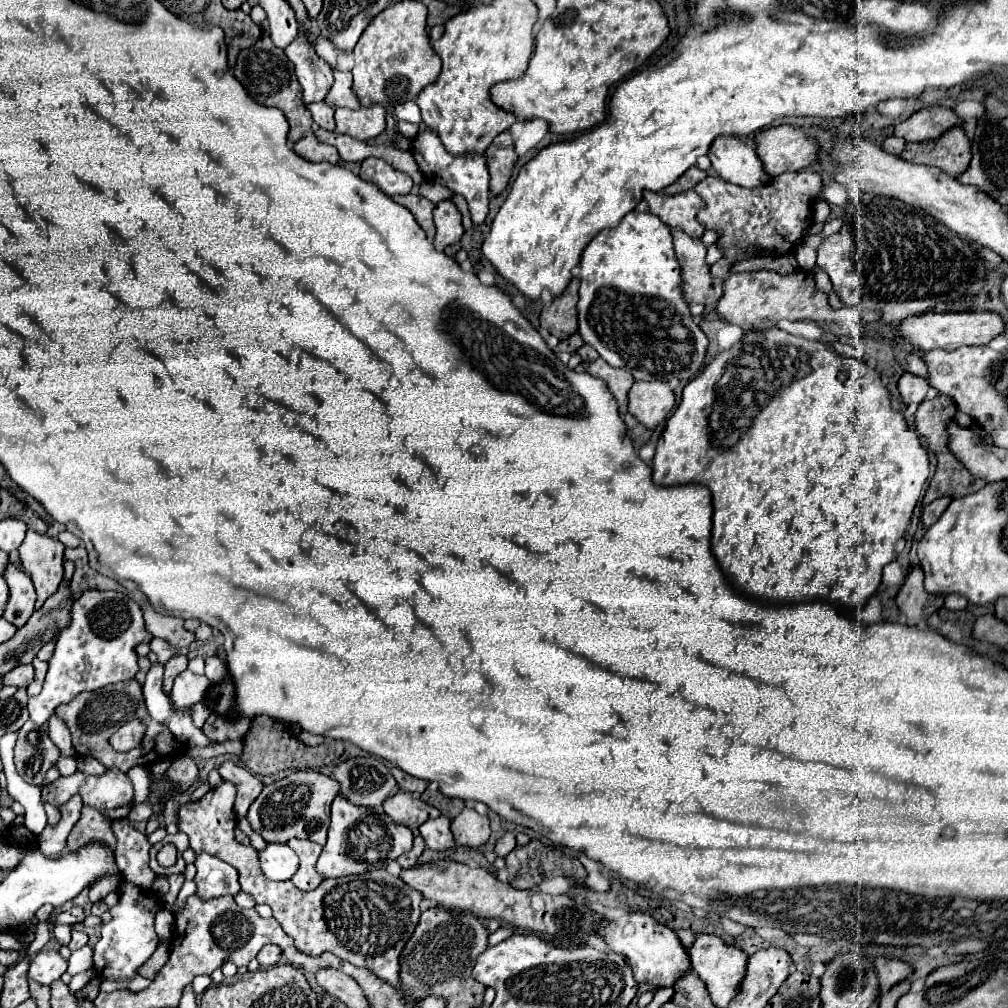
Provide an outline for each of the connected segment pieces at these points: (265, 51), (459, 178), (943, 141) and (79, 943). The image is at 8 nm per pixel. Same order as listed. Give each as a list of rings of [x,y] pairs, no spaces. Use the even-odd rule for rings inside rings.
[[[262,35],[252,47],[240,51],[236,67],[234,67],[234,75],[254,101],[258,101],[260,105],[278,107],[286,115],[290,123],[290,133],[288,133],[290,143],[296,143],[304,133],[312,129],[312,115],[302,103],[302,91],[300,91],[300,83],[296,79],[292,61],[286,57],[282,49],[274,47],[268,35]]]
[[[424,129],[420,131],[412,143],[410,143],[410,151],[420,167],[420,171],[424,173],[424,177],[430,183],[438,183],[438,185],[446,185],[448,189],[452,189],[456,195],[462,195],[468,201],[470,207],[470,215],[474,225],[484,223],[484,219],[488,217],[488,167],[486,167],[486,157],[480,153],[464,153],[464,155],[452,155],[444,149],[440,137],[436,135],[436,131],[432,129]]]
[[[952,127],[936,141],[906,143],[900,155],[910,155],[902,159],[912,163],[922,163],[922,165],[934,165],[954,177],[962,175],[968,169],[968,163],[972,157],[970,141],[962,127]]]
[[[72,929],[72,939],[70,939],[70,943],[68,943],[68,947],[70,947],[70,951],[76,951],[76,949],[80,949],[80,947],[84,947],[88,943],[88,935],[82,931],[82,929]]]

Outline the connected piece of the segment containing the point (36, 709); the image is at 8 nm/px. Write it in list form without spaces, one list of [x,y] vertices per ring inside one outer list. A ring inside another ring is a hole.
[[[84,591],[72,605],[72,623],[60,633],[52,659],[48,661],[48,673],[44,687],[36,697],[28,699],[30,719],[40,727],[46,725],[54,709],[68,703],[82,691],[96,691],[110,683],[132,679],[138,673],[136,645],[150,643],[152,635],[144,627],[142,611],[132,599],[118,591]]]

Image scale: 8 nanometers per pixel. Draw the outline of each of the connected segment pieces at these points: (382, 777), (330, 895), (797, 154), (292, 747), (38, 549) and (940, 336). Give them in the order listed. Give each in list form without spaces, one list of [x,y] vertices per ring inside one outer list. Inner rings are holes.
[[[374,755],[340,763],[334,769],[334,779],[340,783],[340,795],[352,805],[378,807],[398,793],[398,785],[386,763]]]
[[[222,781],[218,787],[212,787],[202,799],[198,801],[188,801],[186,805],[180,805],[178,809],[178,831],[184,831],[190,839],[190,847],[196,853],[210,853],[226,863],[230,863],[232,867],[236,867],[238,875],[240,875],[240,885],[242,891],[250,893],[254,897],[256,903],[266,903],[270,905],[274,917],[278,919],[278,923],[282,925],[282,929],[294,939],[296,949],[304,951],[306,955],[322,955],[324,951],[330,951],[334,955],[338,955],[342,961],[348,961],[356,967],[364,967],[368,971],[372,971],[378,979],[384,979],[388,985],[392,985],[394,989],[400,989],[400,971],[398,971],[398,959],[400,959],[400,951],[404,949],[406,941],[412,937],[412,931],[416,929],[416,923],[420,919],[420,899],[422,895],[418,891],[414,891],[412,887],[408,887],[400,877],[390,875],[386,871],[368,871],[362,875],[346,875],[346,877],[336,877],[336,879],[324,879],[320,883],[318,889],[314,891],[300,891],[298,887],[294,887],[290,881],[270,881],[264,877],[264,873],[260,871],[260,861],[258,861],[258,853],[254,851],[254,847],[246,847],[240,845],[234,839],[234,827],[236,827],[236,811],[234,811],[234,797],[236,797],[236,787],[230,781]]]
[[[780,125],[756,135],[756,153],[764,161],[766,173],[776,177],[812,165],[818,157],[818,143],[798,127]]]
[[[258,715],[250,719],[250,729],[244,737],[244,749],[240,761],[246,765],[246,769],[250,769],[256,775],[274,775],[284,769],[296,771],[296,769],[314,769],[314,767],[328,765],[332,757],[328,749],[332,749],[332,745],[328,747],[326,743],[320,747],[308,747],[290,733],[290,727],[286,723],[266,715]]]
[[[28,529],[26,539],[22,541],[18,553],[26,573],[34,581],[34,587],[38,593],[36,609],[40,609],[44,601],[56,593],[64,577],[64,569],[62,569],[64,545],[60,541],[54,541],[48,535],[40,535]]]
[[[928,311],[918,317],[908,317],[906,321],[900,323],[900,337],[914,345],[920,353],[932,351],[936,347],[944,351],[954,351],[962,345],[988,345],[994,337],[1004,333],[1004,321],[998,313],[992,311],[946,311],[946,313],[936,313]]]

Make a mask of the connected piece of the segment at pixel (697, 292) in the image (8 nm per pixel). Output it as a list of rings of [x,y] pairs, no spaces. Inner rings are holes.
[[[674,231],[674,251],[682,267],[686,301],[702,305],[718,303],[722,297],[722,279],[710,275],[710,265],[706,263],[706,245],[702,239],[684,235],[684,231]]]

